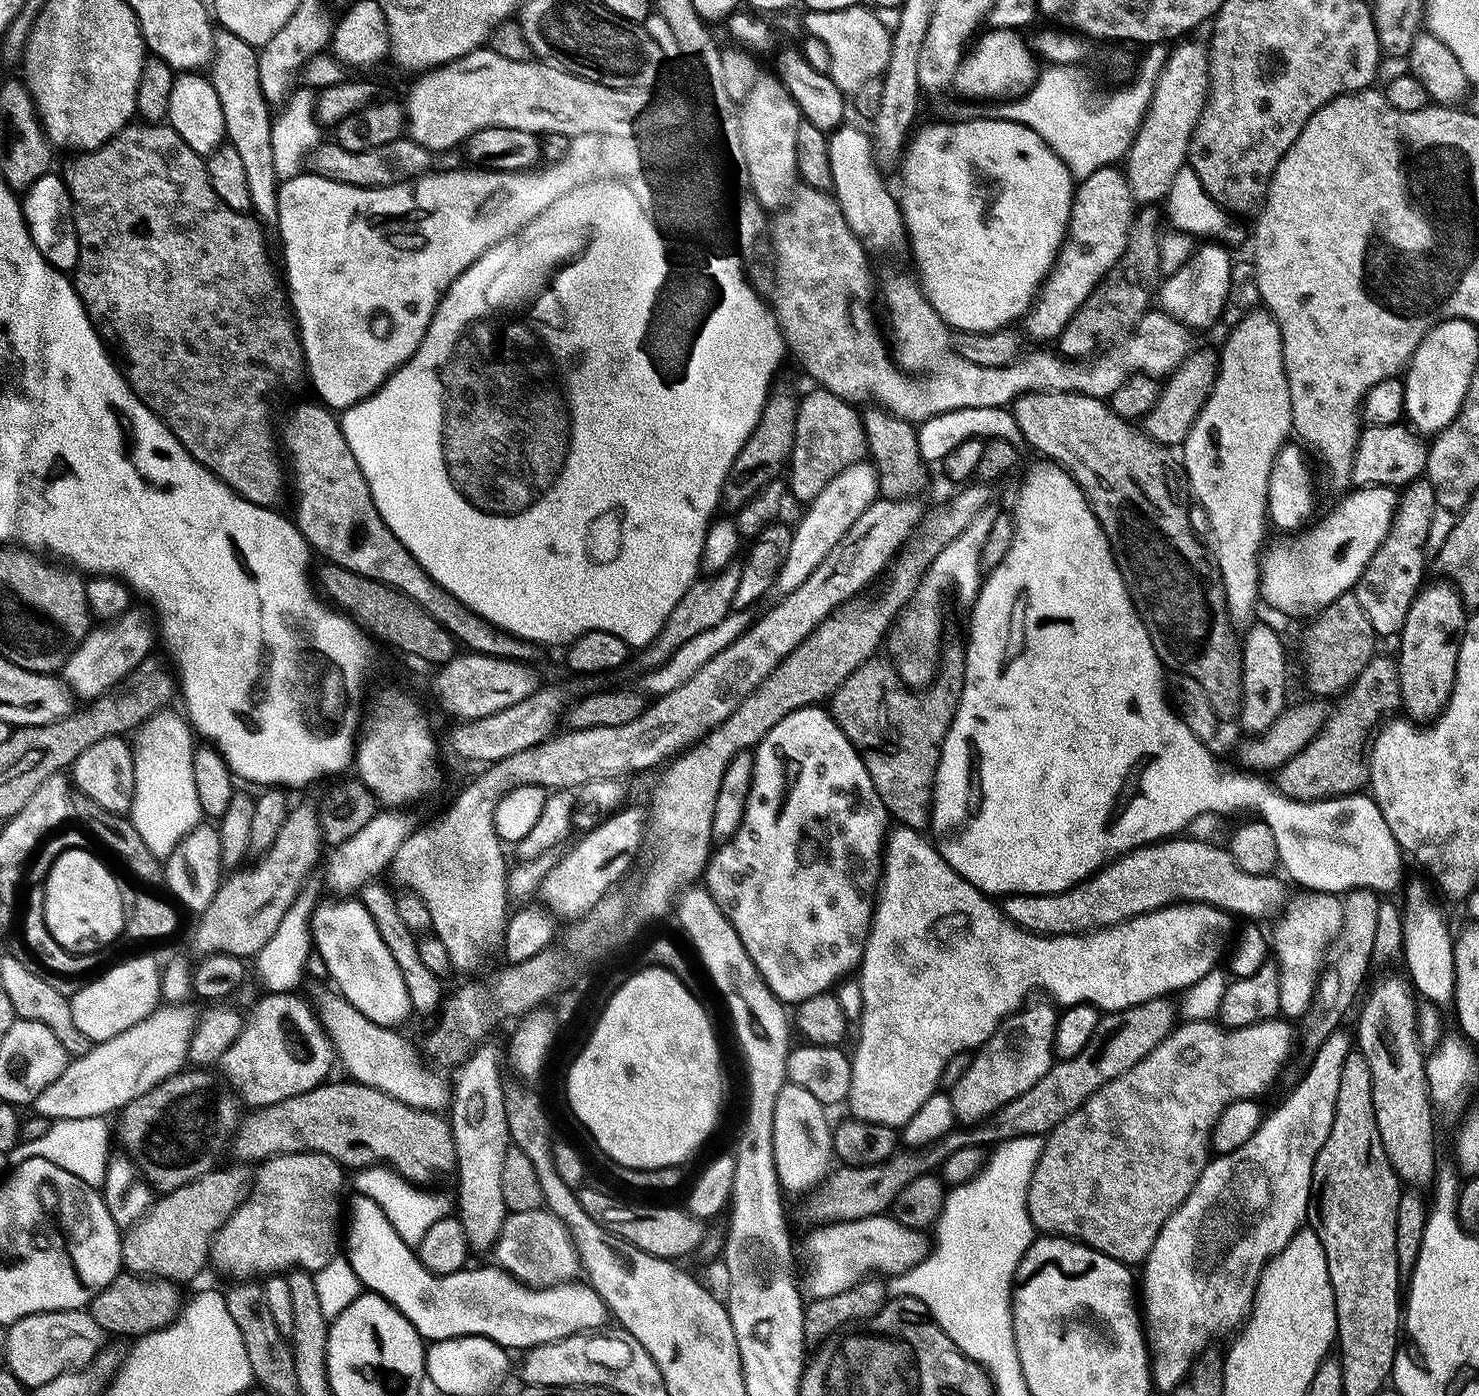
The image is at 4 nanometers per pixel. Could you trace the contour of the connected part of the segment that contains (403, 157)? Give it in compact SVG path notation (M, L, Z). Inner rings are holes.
M410 138L386 142L386 146L378 146L374 150L346 150L335 142L321 142L308 153L306 168L309 173L332 179L334 182L354 187L382 188L423 176L433 167L432 160L433 153Z

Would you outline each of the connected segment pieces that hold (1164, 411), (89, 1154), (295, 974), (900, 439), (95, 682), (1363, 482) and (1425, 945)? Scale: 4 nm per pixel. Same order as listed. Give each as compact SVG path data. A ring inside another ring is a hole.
M1193 351L1188 359L1171 373L1166 382L1168 385L1165 383L1161 389L1158 402L1142 417L1142 428L1147 436L1165 446L1183 445L1186 434L1190 434L1190 426L1198 418L1216 385L1217 373L1218 356L1216 360L1212 352Z
M102 1116L57 1120L52 1123L50 1130L46 1130L46 1134L42 1134L42 1138L23 1141L11 1149L11 1163L18 1165L30 1158L46 1158L46 1162L54 1162L54 1166L62 1166L62 1170L70 1170L74 1178L86 1182L91 1188L99 1189L106 1178L110 1159L108 1123L109 1121Z
M318 870L313 871L300 888L290 909L286 910L286 915L279 922L273 937L256 954L254 963L256 963L258 974L267 993L291 993L301 982L304 968L314 948L311 930L312 915L321 899L319 896L321 892L325 891L325 888L323 873Z
M879 406L863 409L864 433L868 436L867 455L875 465L879 495L885 500L907 500L919 497L924 488L926 464L919 454L917 429L907 420L900 420Z
M132 606L107 626L93 627L87 638L70 654L62 669L62 680L79 699L81 696L81 701L95 700L114 687L153 651L154 624L149 613L145 612L139 612L136 606Z
M1407 423L1373 424L1365 427L1356 443L1356 453L1352 459L1351 483L1370 488L1403 489L1414 480L1425 475L1430 464L1430 448L1423 444L1421 437Z
M1409 879L1403 885L1404 904L1402 903L1402 961L1408 971L1411 987L1417 997L1425 996L1429 1005L1444 1010L1456 999L1456 971L1454 970L1454 932L1448 929L1448 920L1442 909L1432 897L1433 889L1429 881Z

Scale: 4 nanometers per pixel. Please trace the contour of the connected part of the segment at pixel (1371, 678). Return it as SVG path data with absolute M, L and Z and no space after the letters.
M1380 655L1365 662L1364 669L1347 689L1345 700L1333 716L1331 713L1327 717L1315 739L1278 769L1280 777L1275 777L1274 783L1281 795L1303 802L1334 800L1359 793L1363 789L1360 787L1368 784L1368 761L1376 736L1402 708L1396 661L1391 655Z

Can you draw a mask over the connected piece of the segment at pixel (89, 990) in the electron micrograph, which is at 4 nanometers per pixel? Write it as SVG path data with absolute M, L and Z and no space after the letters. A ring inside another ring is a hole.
M136 956L113 966L109 972L101 974L97 980L89 982L85 988L71 993L74 1026L86 1034L93 1042L114 1038L146 1019L161 1003L161 965L156 965L152 956Z

